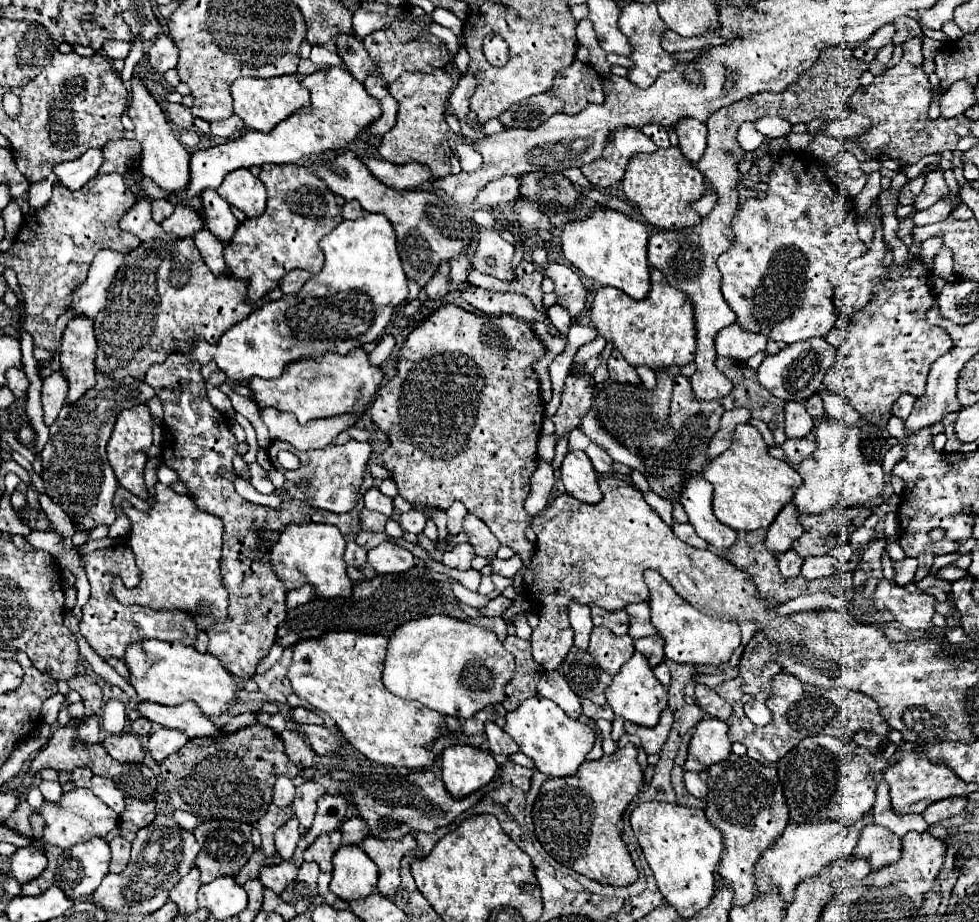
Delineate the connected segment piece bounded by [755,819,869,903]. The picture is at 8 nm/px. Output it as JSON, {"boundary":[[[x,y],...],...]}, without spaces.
{"boundary":[[[869,819],[849,825],[849,827],[839,821],[815,821],[815,823],[801,823],[801,825],[789,823],[785,827],[785,833],[759,857],[759,861],[755,865],[757,891],[767,893],[773,887],[777,887],[785,895],[785,901],[791,903],[793,891],[799,885],[801,877],[805,879],[805,877],[817,875],[831,861],[853,855],[853,847],[857,845],[861,829],[867,821]]]}

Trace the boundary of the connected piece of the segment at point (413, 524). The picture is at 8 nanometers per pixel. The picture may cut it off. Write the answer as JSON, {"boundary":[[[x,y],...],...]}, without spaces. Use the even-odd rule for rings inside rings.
{"boundary":[[[411,509],[411,511],[407,511],[407,513],[401,513],[401,519],[399,519],[399,525],[401,525],[405,531],[417,533],[417,535],[423,531],[425,523],[427,523],[427,517],[423,517],[423,513],[417,511],[417,509]]]}

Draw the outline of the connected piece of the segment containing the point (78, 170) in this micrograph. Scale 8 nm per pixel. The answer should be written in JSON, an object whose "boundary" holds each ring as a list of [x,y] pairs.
{"boundary":[[[89,149],[77,161],[55,165],[53,173],[57,175],[59,185],[63,185],[65,189],[75,189],[77,191],[97,175],[101,163],[103,163],[101,149]]]}

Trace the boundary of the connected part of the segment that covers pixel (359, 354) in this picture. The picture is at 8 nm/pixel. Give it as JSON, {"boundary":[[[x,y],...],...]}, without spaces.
{"boundary":[[[355,349],[349,355],[325,353],[321,357],[301,359],[291,363],[279,379],[261,379],[253,377],[247,387],[253,391],[253,399],[259,409],[275,407],[279,411],[291,411],[297,415],[299,423],[307,423],[311,419],[335,417],[349,411],[361,415],[367,409],[367,403],[361,401],[361,385],[379,385],[381,369],[373,367],[363,349]]]}

